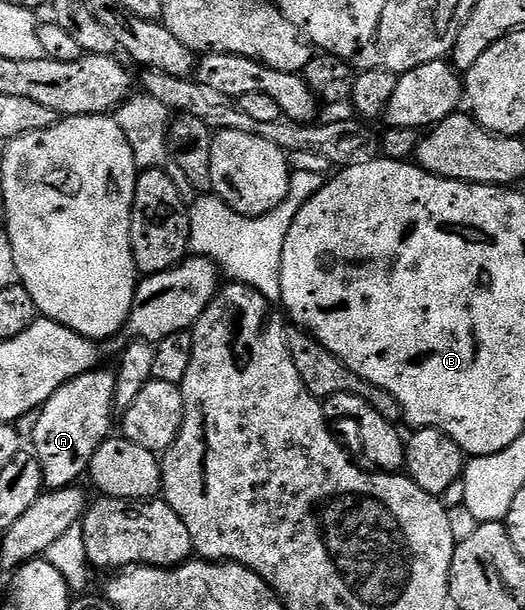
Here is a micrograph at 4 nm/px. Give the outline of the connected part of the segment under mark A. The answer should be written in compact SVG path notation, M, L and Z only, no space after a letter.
M97 368L70 380L50 400L39 407L35 415L36 427L32 430L32 446L36 458L42 468L44 484L48 490L61 490L67 486L79 483L88 473L88 465L94 452L104 443L104 439L113 433L112 414L116 400L116 375L111 369Z

